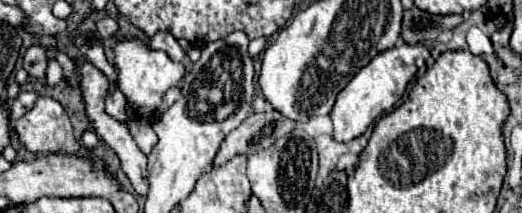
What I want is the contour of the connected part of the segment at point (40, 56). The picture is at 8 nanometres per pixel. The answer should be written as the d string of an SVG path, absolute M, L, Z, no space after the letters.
M32 45L26 49L24 55L24 69L30 77L44 79L46 77L46 65L48 65L48 47L44 45Z

